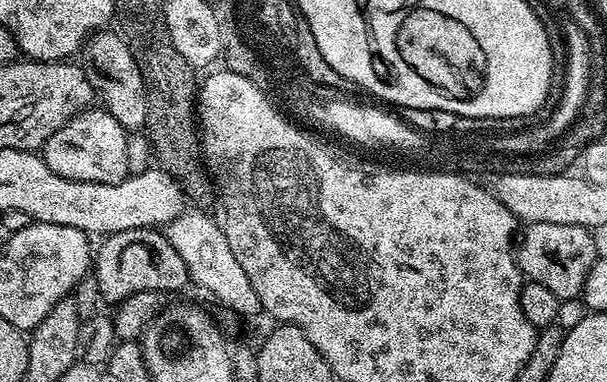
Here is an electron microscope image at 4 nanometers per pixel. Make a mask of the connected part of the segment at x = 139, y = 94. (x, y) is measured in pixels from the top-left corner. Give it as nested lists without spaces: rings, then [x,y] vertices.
[[[100,30],[87,41],[86,63],[93,71],[90,73],[91,85],[95,87],[102,107],[107,109],[128,133],[146,129],[147,88],[143,85],[143,75],[131,53],[131,47],[118,31]]]

